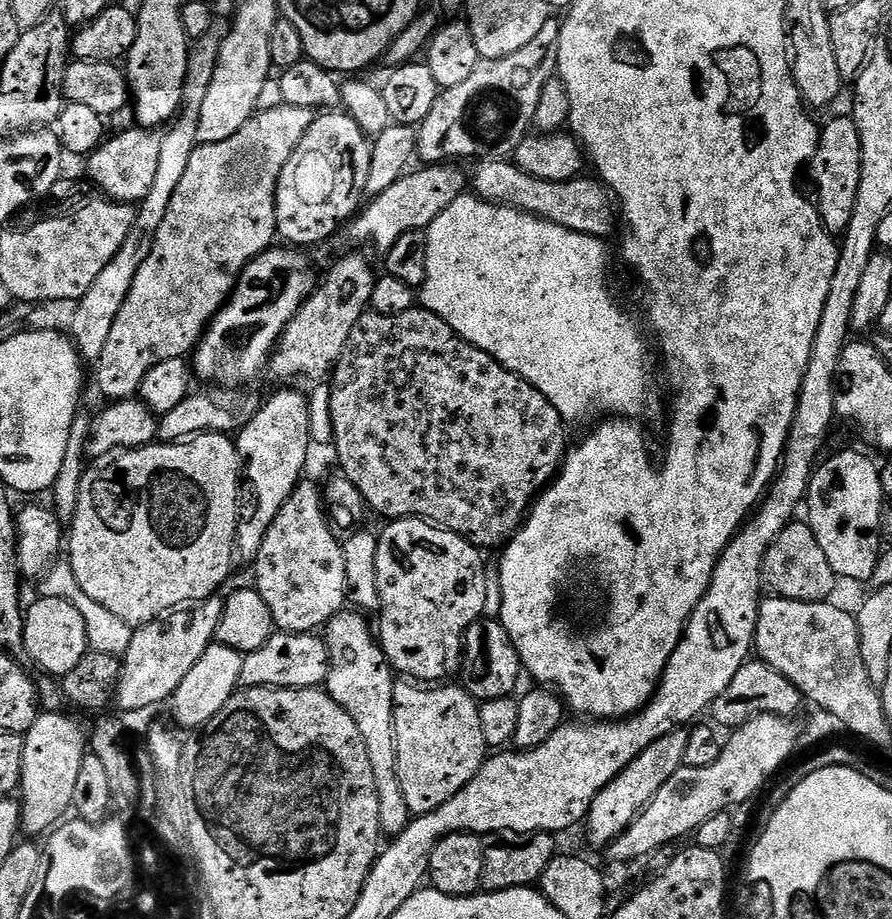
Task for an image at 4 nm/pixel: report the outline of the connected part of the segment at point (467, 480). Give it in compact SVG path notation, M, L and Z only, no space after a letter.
M414 306L408 312L387 316L366 310L354 322L340 360L331 373L332 393L328 396L328 416L332 419L332 440L336 443L336 456L340 459L339 471L362 494L365 505L389 521L415 518L458 534L481 550L499 549L512 539L516 529L524 523L535 499L559 472L566 455L564 431L566 425L558 410L546 400L533 384L527 384L521 376L508 372L490 354L467 344L442 318L438 318L423 306Z

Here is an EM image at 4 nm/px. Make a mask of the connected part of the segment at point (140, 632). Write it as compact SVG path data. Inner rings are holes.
M223 595L210 596L207 600L199 601L191 611L173 610L159 620L139 625L133 631L130 646L122 657L120 680L116 684L114 697L115 703L120 703L122 711L140 712L163 700L164 703L171 701L178 686L182 686L182 678L186 678L186 674L194 670L209 644L215 641L224 602Z

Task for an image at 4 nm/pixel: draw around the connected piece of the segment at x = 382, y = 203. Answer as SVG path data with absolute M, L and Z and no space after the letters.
M445 162L424 166L421 167L421 172L409 171L401 176L398 182L394 182L394 186L387 188L380 196L371 197L372 205L347 225L349 238L356 244L373 244L376 248L387 250L393 248L405 234L415 233L412 232L415 228L427 229L434 218L438 218L438 214L446 210L446 206L465 195L466 176L452 167L456 166Z

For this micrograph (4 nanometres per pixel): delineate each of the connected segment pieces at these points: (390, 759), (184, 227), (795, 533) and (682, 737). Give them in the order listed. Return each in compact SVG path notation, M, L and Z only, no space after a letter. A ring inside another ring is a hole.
M341 610L328 621L322 639L328 647L328 679L326 690L354 718L362 738L366 742L366 754L370 754L370 766L374 770L374 782L378 790L378 818L380 831L395 838L408 824L410 813L406 798L402 798L402 786L396 773L396 736L392 732L392 699L394 698L394 669L384 657L377 637L368 629L361 613Z
M281 103L278 108L257 111L236 134L231 135L226 141L217 144L200 144L190 154L190 162L186 162L186 174L182 174L182 182L178 182L178 188L174 190L174 196L170 198L166 218L162 218L162 224L158 226L158 232L152 240L152 249L148 257L142 262L138 272L134 274L132 285L126 294L126 300L122 302L122 308L118 310L118 316L114 318L114 324L110 326L110 336L106 338L106 346L102 346L102 354L95 365L95 368L97 367L96 384L100 387L102 395L109 396L107 398L109 401L115 402L135 397L140 391L142 378L154 366L158 366L158 362L187 357L195 349L200 337L203 336L204 329L212 323L212 317L224 307L234 287L234 274L239 273L240 269L249 264L255 256L261 256L263 252L273 247L278 236L276 231L276 183L280 172L290 158L290 154L300 145L300 139L306 134L313 119L313 109L295 108L292 105Z
M793 522L785 526L766 550L760 570L760 583L769 597L780 596L783 600L822 604L831 597L828 595L838 585L838 577L826 562L826 556L814 538L812 527L807 522Z
M677 730L658 738L658 742L650 742L630 766L626 766L614 779L593 798L588 808L586 825L588 824L588 840L596 848L607 849L612 841L627 828L629 822L642 811L666 786L666 782L684 763L688 732Z

